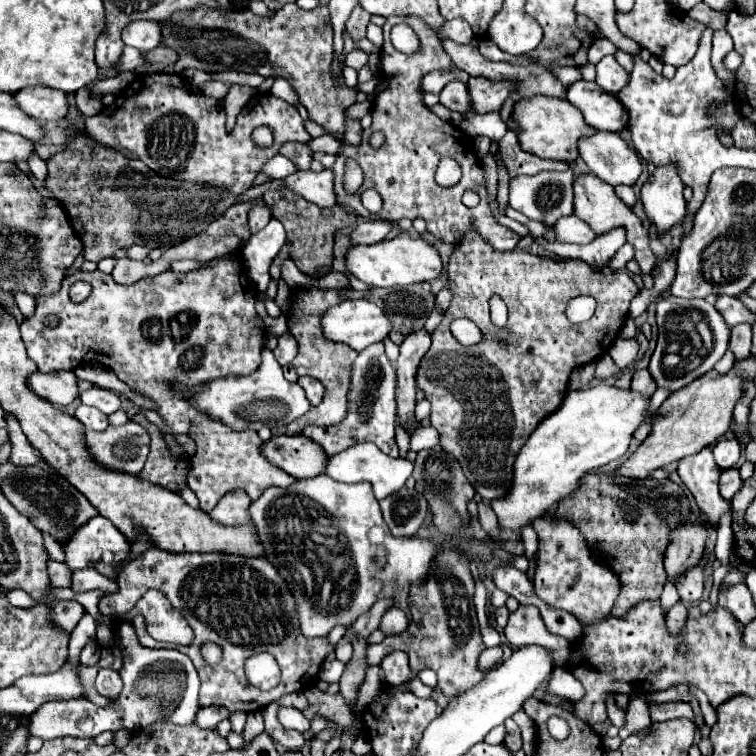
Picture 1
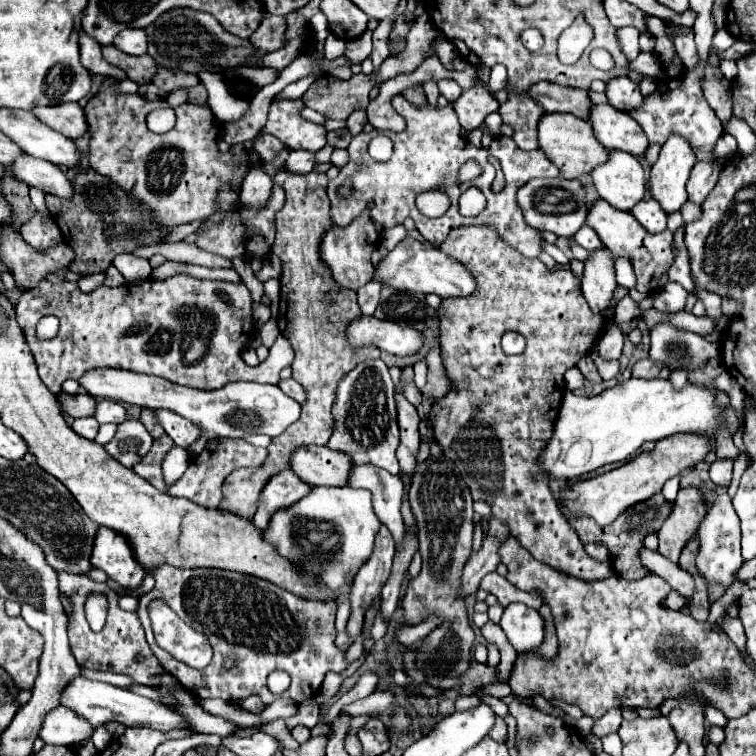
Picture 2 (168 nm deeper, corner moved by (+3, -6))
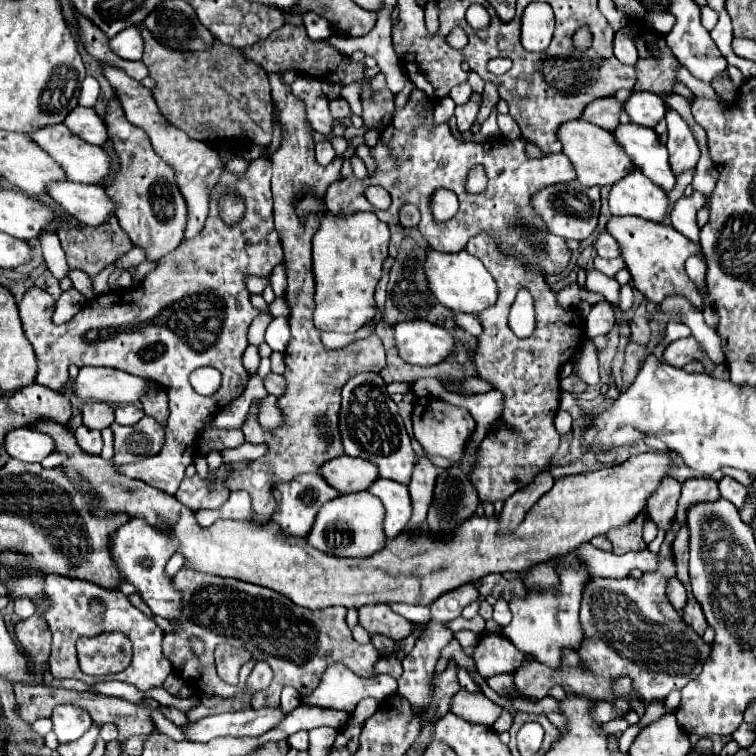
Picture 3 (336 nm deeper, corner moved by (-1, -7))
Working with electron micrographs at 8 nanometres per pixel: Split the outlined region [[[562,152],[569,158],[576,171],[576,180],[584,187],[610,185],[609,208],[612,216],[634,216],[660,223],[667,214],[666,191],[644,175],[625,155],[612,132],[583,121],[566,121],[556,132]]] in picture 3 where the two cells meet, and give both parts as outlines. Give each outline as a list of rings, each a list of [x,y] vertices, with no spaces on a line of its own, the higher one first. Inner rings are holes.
[[[566,121],[559,125],[556,132],[562,145],[562,152],[569,158],[576,171],[576,180],[584,187],[605,186],[619,181],[631,172],[634,164],[625,155],[623,148],[619,146],[612,132],[583,121]]]
[[[632,167],[631,172],[610,184],[610,188],[608,199],[612,216],[634,216],[656,223],[662,222],[666,217],[668,207],[666,191],[651,181],[638,167]]]

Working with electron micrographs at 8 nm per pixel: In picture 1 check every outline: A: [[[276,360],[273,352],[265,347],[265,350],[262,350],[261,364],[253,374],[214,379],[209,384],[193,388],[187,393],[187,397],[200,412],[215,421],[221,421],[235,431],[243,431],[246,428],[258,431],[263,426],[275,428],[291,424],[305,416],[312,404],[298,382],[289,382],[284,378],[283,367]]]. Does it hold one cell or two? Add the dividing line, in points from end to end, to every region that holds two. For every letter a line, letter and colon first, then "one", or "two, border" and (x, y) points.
A: one

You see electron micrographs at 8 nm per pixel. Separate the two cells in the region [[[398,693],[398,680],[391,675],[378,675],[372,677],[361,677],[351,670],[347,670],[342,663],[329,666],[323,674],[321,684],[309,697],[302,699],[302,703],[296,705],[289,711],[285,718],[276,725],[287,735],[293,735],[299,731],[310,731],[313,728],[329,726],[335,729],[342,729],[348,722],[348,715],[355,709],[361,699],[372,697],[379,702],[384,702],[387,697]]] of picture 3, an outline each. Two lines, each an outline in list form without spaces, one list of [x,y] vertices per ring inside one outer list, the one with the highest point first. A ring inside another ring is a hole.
[[[336,662],[336,664],[326,669],[319,687],[309,697],[302,699],[302,704],[343,710],[343,712],[350,714],[361,699],[372,697],[379,702],[384,702],[387,697],[391,697],[396,693],[398,693],[398,680],[395,677],[386,674],[361,677],[353,673],[353,671],[347,670],[347,667],[342,663]]]
[[[301,703],[289,711],[285,718],[276,725],[276,728],[289,736],[302,730],[310,731],[322,726],[340,730],[348,722],[348,715],[348,712],[343,712],[343,710]]]

